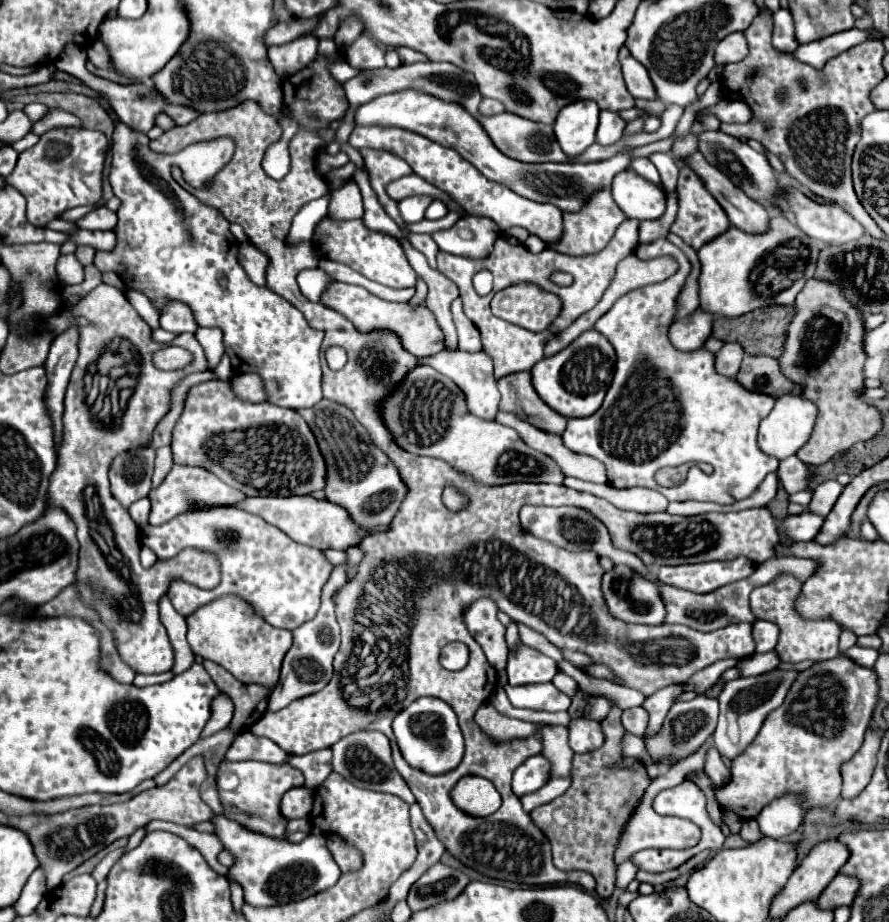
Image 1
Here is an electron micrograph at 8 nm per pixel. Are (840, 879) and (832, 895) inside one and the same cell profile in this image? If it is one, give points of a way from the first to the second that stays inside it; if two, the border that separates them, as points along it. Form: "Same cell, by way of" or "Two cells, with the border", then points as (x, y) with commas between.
Same cell, by way of (832, 887)

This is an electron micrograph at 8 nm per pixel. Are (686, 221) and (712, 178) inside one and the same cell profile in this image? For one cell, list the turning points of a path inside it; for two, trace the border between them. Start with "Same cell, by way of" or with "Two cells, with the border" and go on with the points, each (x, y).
Two cells, with the border (681, 165), (687, 165), (701, 178), (709, 194), (713, 196), (727, 213), (730, 225)

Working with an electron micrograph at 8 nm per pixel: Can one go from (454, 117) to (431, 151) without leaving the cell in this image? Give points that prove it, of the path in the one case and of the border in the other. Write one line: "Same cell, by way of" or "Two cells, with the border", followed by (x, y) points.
Two cells, with the border (411, 132), (421, 134), (421, 136), (425, 136), (425, 138), (445, 146), (445, 148), (452, 148), (462, 156)

